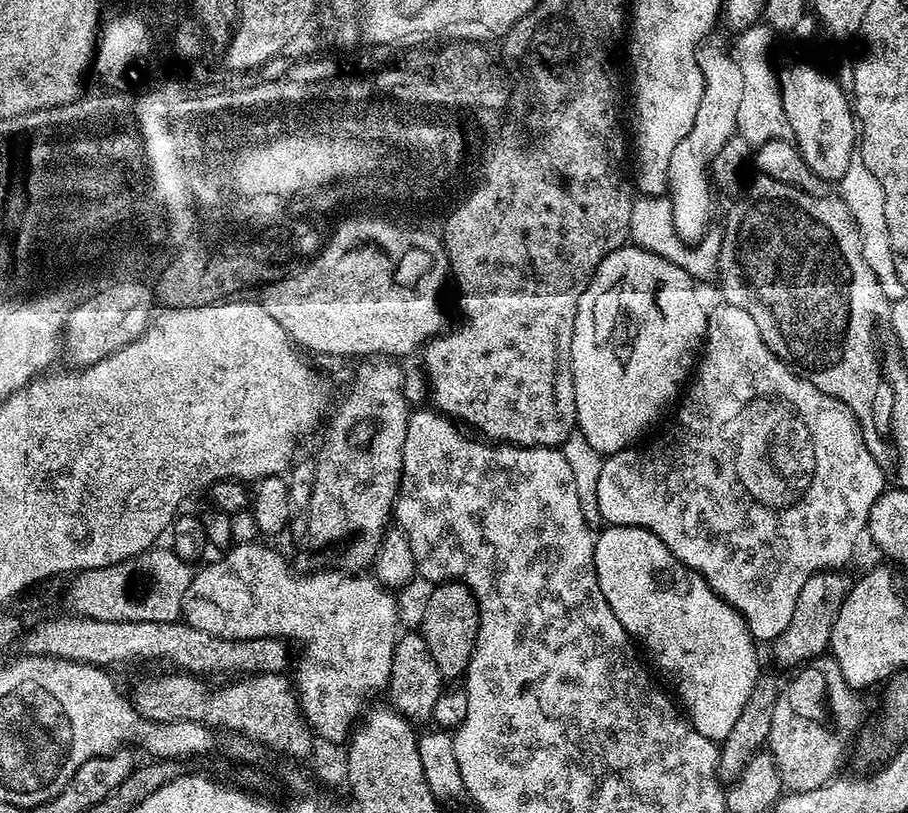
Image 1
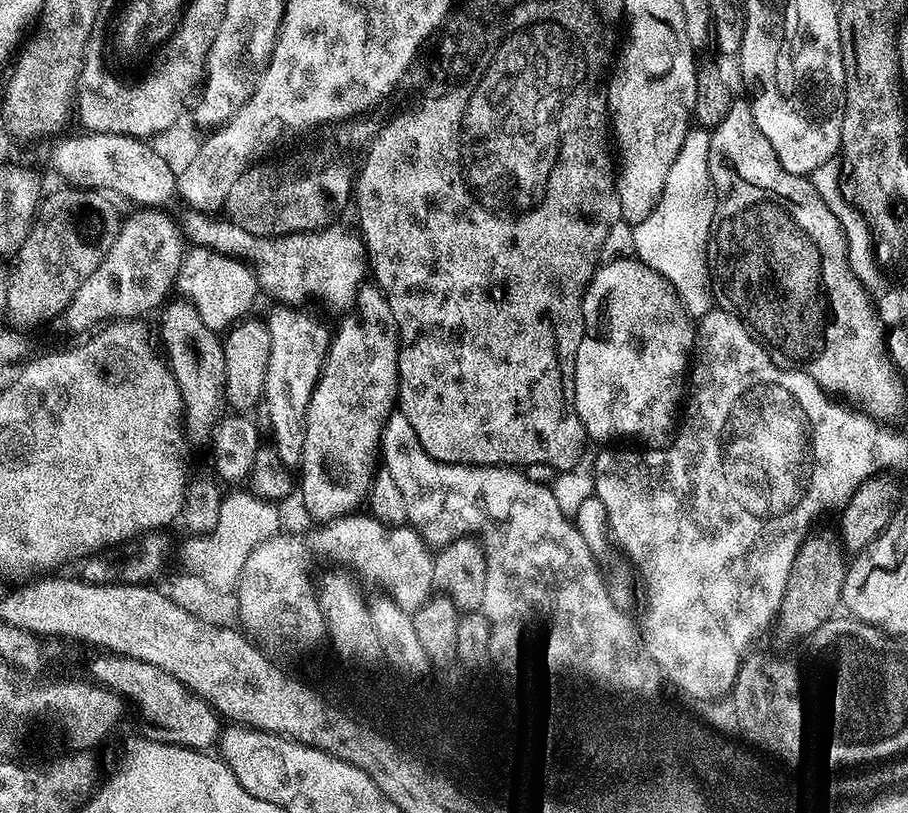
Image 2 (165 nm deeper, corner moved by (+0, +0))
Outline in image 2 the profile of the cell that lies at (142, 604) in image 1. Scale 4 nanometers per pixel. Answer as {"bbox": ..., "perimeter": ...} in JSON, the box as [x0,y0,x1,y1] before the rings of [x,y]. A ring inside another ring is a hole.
{"bbox":[188,491,280,592],"perimeter":[[[249,491],[228,493],[219,504],[218,522],[213,532],[188,541],[188,562],[191,569],[201,570],[204,580],[211,587],[225,592],[235,591],[246,552],[254,542],[263,542],[279,533],[280,514],[269,501],[254,497]]]}

